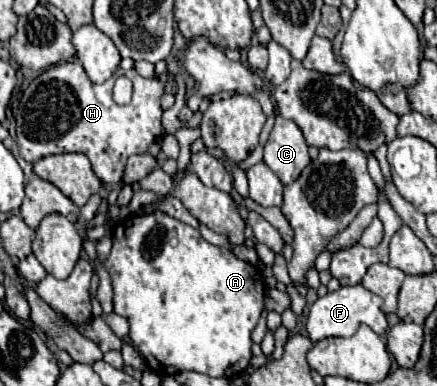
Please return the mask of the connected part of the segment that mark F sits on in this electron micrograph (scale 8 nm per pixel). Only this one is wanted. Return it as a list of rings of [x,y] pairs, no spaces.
[[[362,284],[342,286],[336,292],[328,292],[324,298],[318,298],[310,308],[308,322],[306,322],[308,336],[312,342],[320,342],[322,338],[330,338],[330,336],[354,336],[360,324],[370,326],[376,334],[382,336],[388,330],[388,320],[380,310],[380,304],[382,300],[370,290],[366,290]]]

